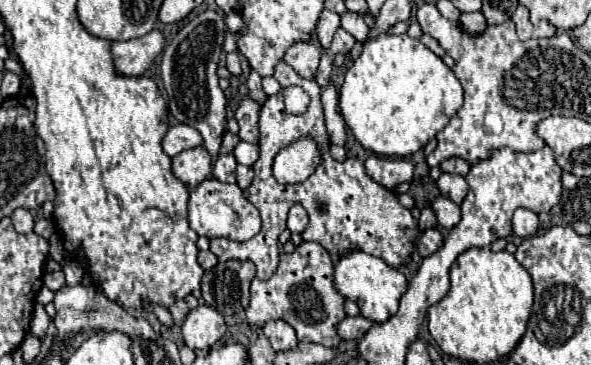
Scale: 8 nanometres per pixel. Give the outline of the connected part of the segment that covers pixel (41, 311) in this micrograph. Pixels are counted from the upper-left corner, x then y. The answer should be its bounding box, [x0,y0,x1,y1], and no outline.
[31,304,51,338]

